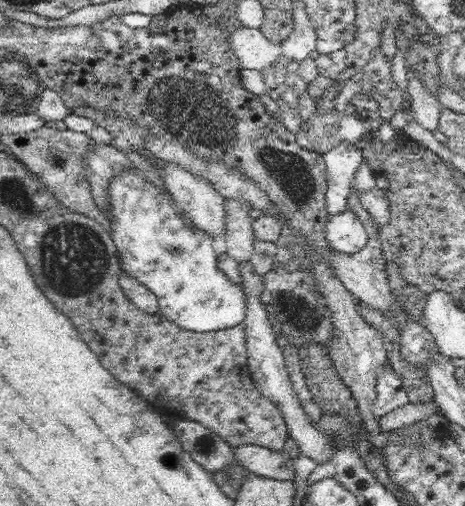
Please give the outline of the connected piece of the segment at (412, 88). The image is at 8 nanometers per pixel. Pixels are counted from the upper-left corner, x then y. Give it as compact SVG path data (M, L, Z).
M426 61L418 67L408 63L406 68L409 75L408 93L411 99L412 116L423 128L433 131L438 127L443 105L423 83L425 73L430 70L428 63Z

